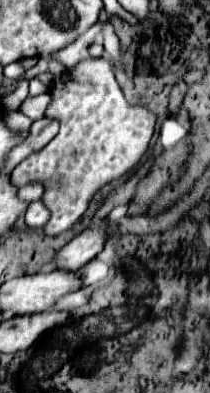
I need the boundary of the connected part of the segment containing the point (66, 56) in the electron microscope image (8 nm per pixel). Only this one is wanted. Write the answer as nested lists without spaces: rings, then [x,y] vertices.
[[[82,37],[82,39],[74,41],[74,43],[66,45],[66,49],[60,49],[58,53],[52,53],[48,59],[56,59],[58,63],[62,63],[62,65],[66,65],[66,67],[72,67],[72,65],[76,65],[82,57],[86,57],[86,47],[88,47],[88,43],[86,43],[84,37]]]

